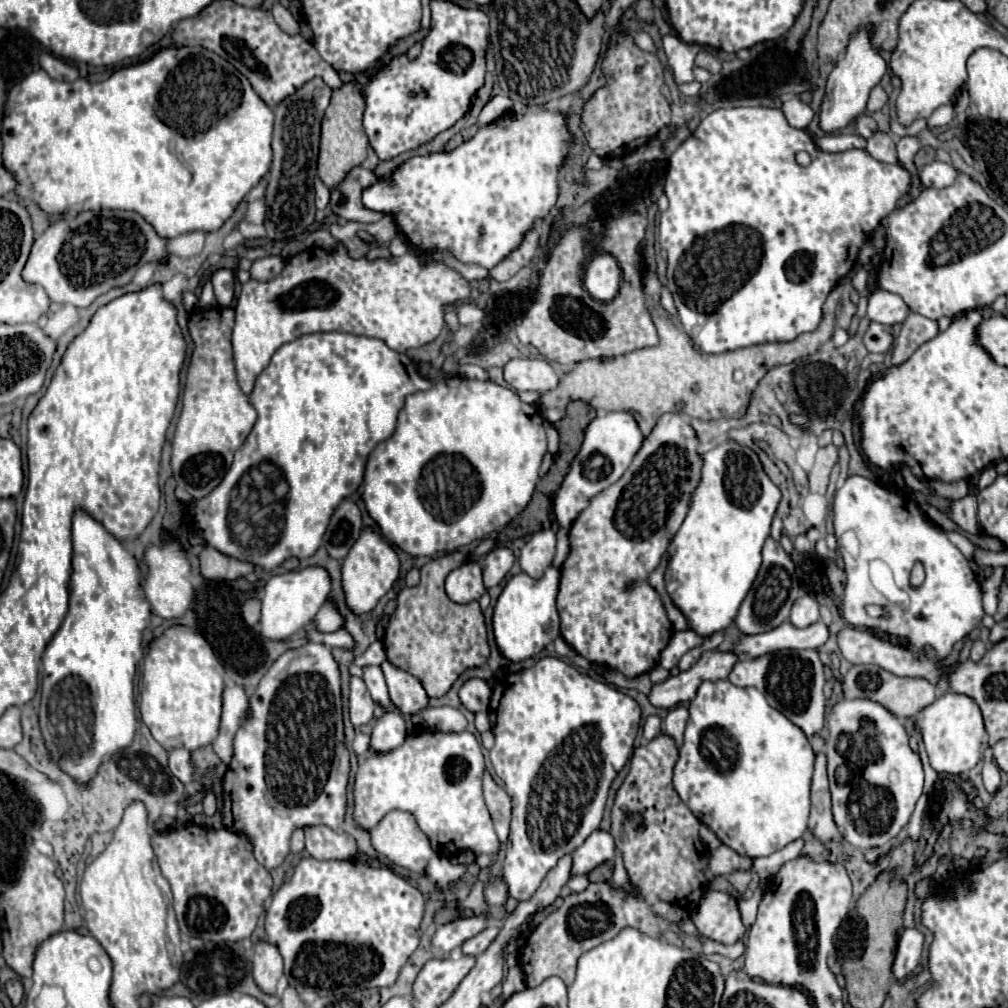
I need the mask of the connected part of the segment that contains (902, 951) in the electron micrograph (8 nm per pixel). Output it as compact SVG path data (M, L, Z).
M916 928L904 930L904 938L898 940L896 958L892 964L894 980L904 980L906 976L910 976L914 972L914 968L920 962L922 944L924 944L924 936Z

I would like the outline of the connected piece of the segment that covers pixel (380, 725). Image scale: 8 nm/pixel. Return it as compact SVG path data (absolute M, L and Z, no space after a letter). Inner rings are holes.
M388 710L372 730L370 752L390 752L406 740L406 722L400 714Z

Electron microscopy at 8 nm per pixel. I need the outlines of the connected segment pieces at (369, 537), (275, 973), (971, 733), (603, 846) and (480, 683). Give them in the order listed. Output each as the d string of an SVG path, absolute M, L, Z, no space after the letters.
M366 528L342 562L342 590L344 590L344 600L348 610L352 610L352 614L356 616L374 610L378 600L396 582L398 572L400 572L400 560L392 550L392 546L378 532Z
M260 940L254 946L254 958L252 958L252 976L258 988L266 994L276 994L276 982L282 976L282 956L274 944L268 944L266 940Z
M946 692L934 700L934 704L922 710L922 716L916 718L916 730L922 734L922 742L928 754L928 762L936 772L948 774L966 774L970 772L980 760L980 744L986 734L984 720L980 714L978 704L964 696Z
M598 828L598 832L592 832L584 840L582 848L576 848L572 852L572 858L574 858L572 874L588 874L596 866L600 866L602 862L612 858L614 852L616 852L616 848L614 848L612 834Z
M470 678L462 684L458 696L462 706L470 712L487 712L489 710L492 690L486 680L480 678Z

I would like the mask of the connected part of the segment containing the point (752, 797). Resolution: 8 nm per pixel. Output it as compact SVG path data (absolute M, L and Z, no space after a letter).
M730 680L704 682L698 688L694 700L690 702L690 718L688 718L688 724L686 724L686 730L684 730L684 744L678 752L680 752L678 762L674 766L674 788L676 788L678 796L694 812L694 816L698 816L698 820L702 824L706 824L726 846L730 846L738 854L748 856L748 858L770 856L772 852L784 848L788 842L800 838L806 832L808 814L810 814L810 778L812 778L812 768L814 768L812 746L810 746L808 738L804 736L804 732L794 722L786 720L786 716L782 716L782 712L772 708L756 688L738 688L738 686L730 684Z

